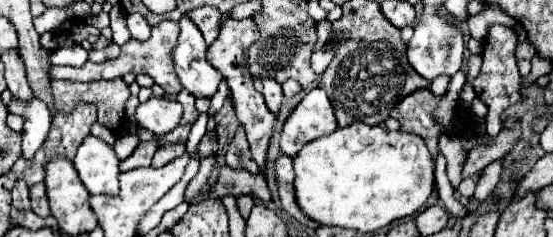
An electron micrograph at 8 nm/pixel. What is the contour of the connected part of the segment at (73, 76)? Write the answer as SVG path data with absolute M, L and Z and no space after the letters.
M161 21L157 27L153 27L151 37L147 41L127 41L121 47L121 55L113 61L105 61L105 63L91 63L87 61L83 67L51 67L49 69L49 77L51 79L69 79L69 81L91 81L91 79L115 79L115 77L123 77L125 73L145 73L149 75L157 85L161 85L165 89L167 95L177 95L183 87L177 79L177 73L173 69L173 57L171 51L177 45L177 21Z

